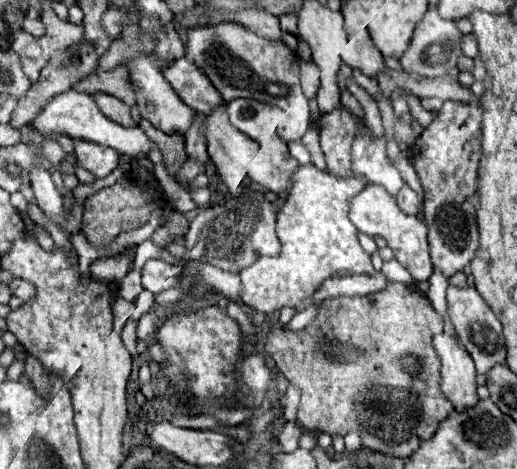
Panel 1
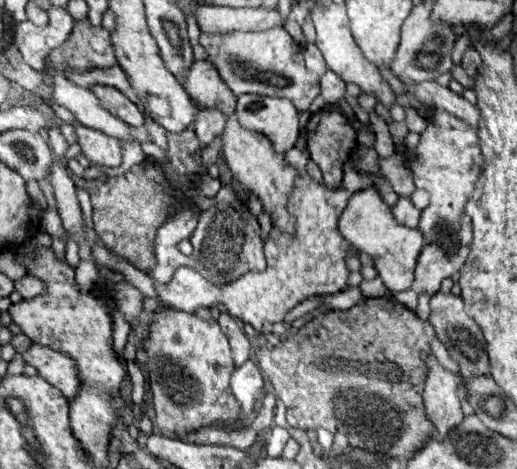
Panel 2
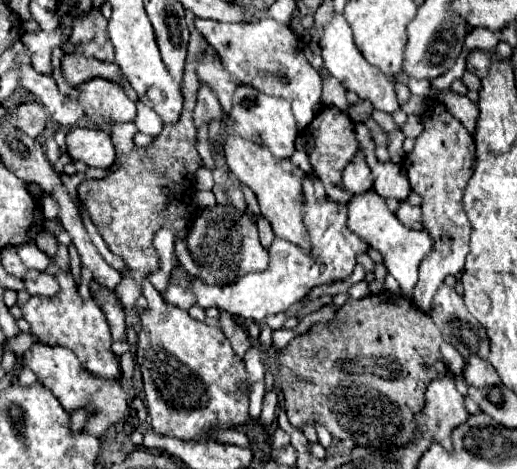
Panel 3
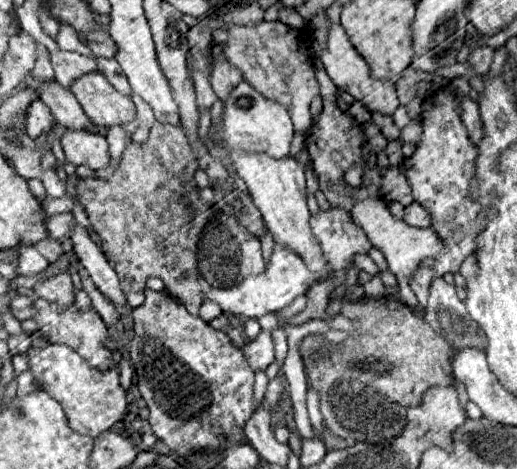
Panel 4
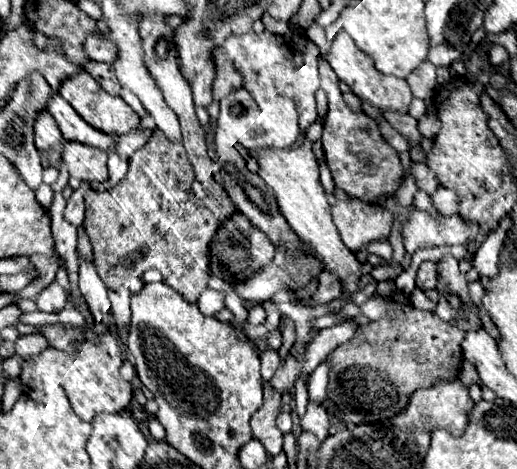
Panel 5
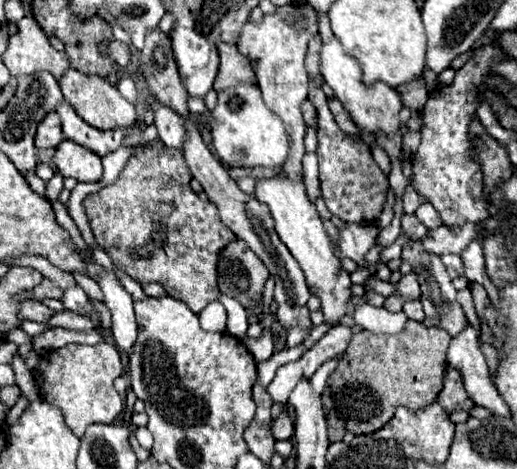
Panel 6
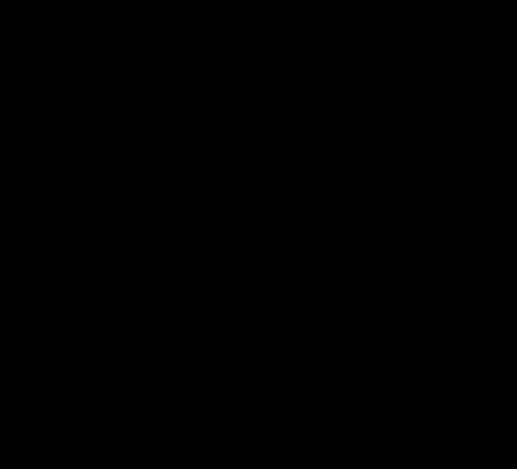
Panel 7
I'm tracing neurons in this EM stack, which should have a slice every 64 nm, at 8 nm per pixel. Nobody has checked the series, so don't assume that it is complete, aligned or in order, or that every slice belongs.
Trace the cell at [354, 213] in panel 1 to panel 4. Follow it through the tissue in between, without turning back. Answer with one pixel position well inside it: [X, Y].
[404, 247]

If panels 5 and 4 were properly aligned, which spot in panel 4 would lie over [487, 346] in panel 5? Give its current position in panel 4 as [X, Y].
[476, 358]

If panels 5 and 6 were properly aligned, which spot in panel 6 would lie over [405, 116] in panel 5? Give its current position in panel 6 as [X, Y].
[391, 129]

